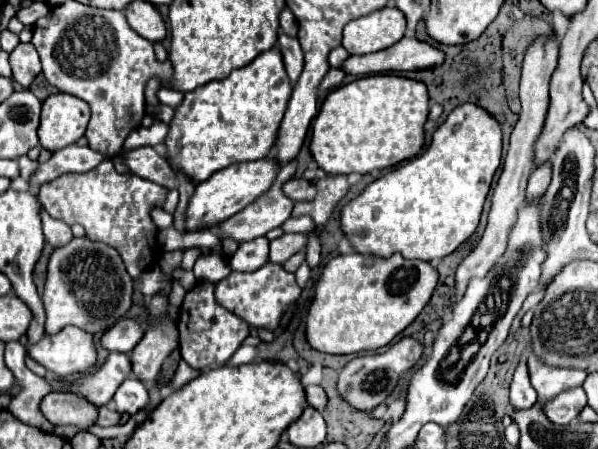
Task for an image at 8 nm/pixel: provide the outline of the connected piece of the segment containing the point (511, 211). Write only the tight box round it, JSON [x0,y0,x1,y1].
[454,35,558,301]

